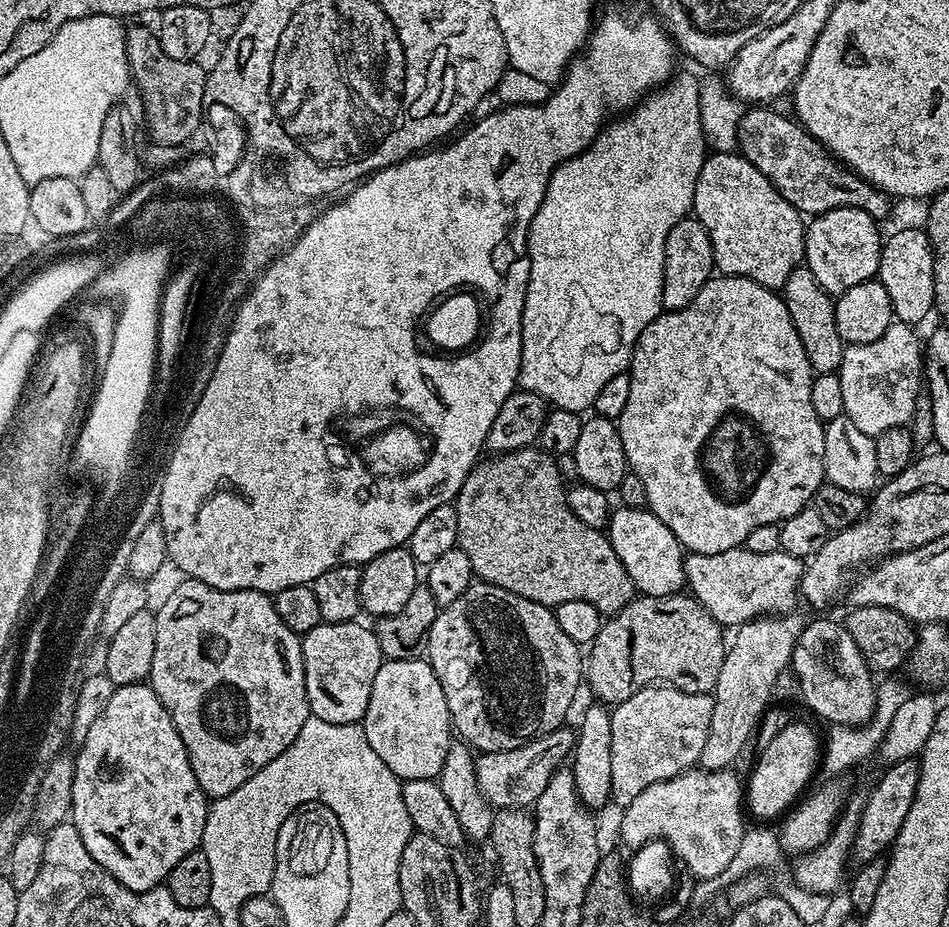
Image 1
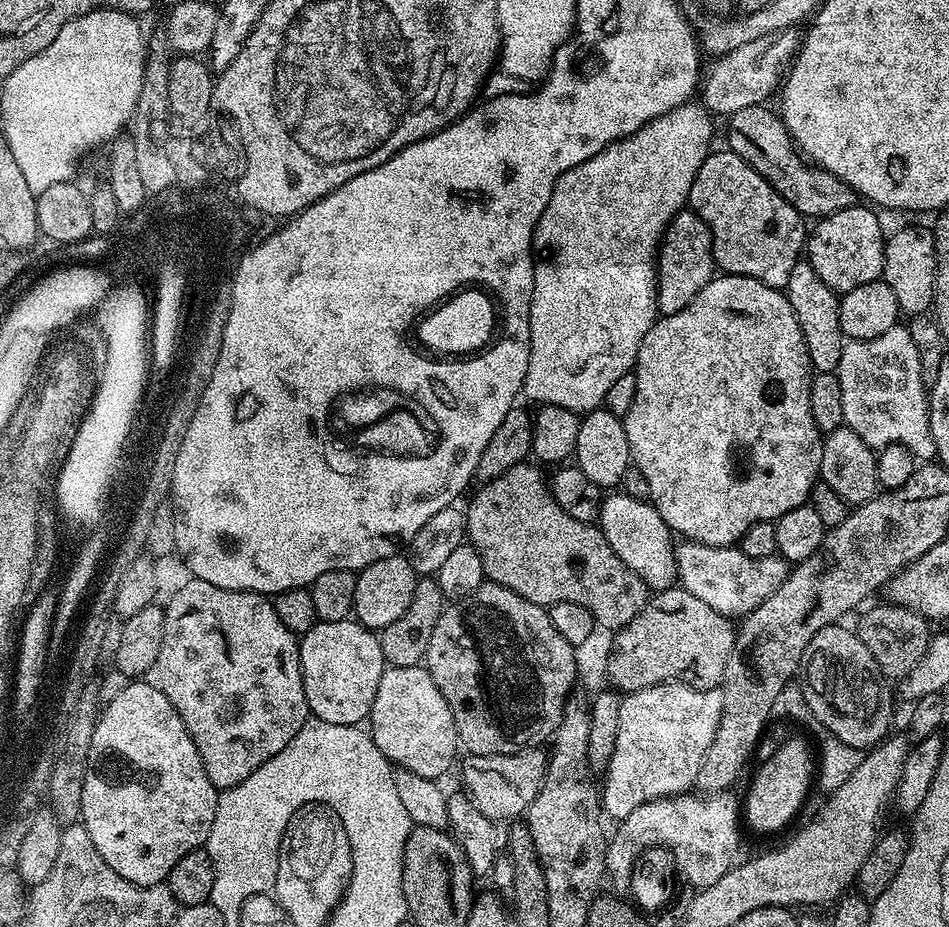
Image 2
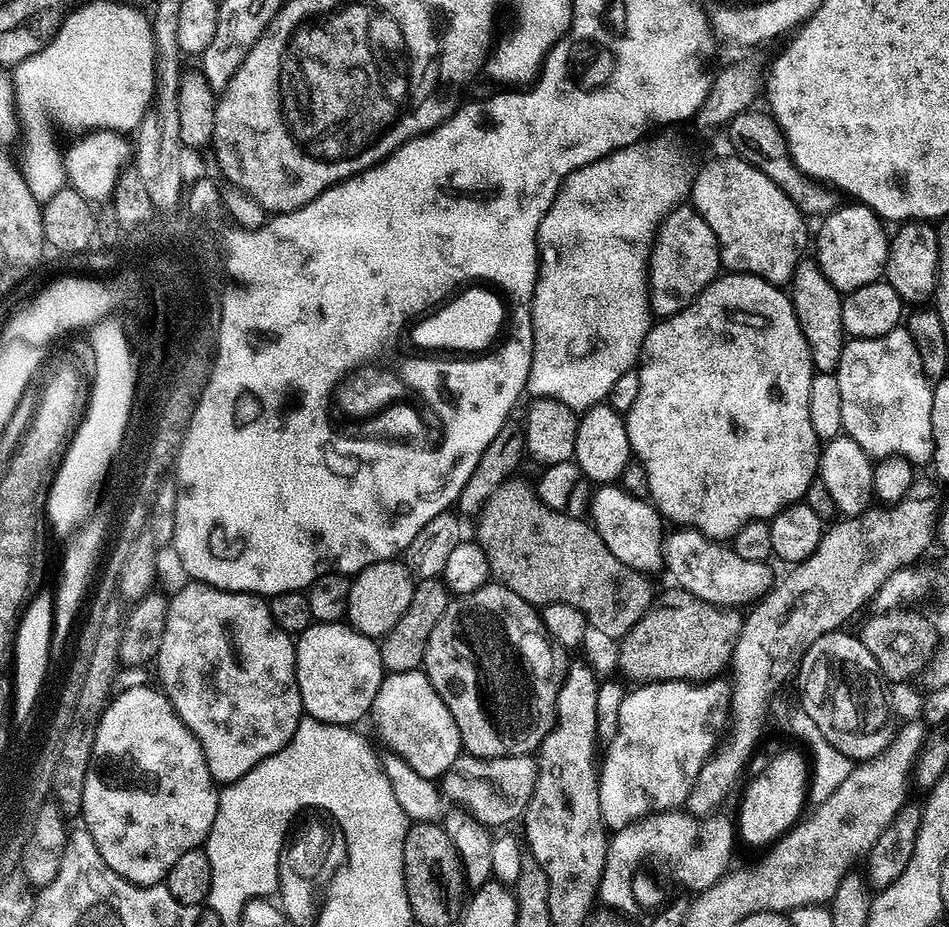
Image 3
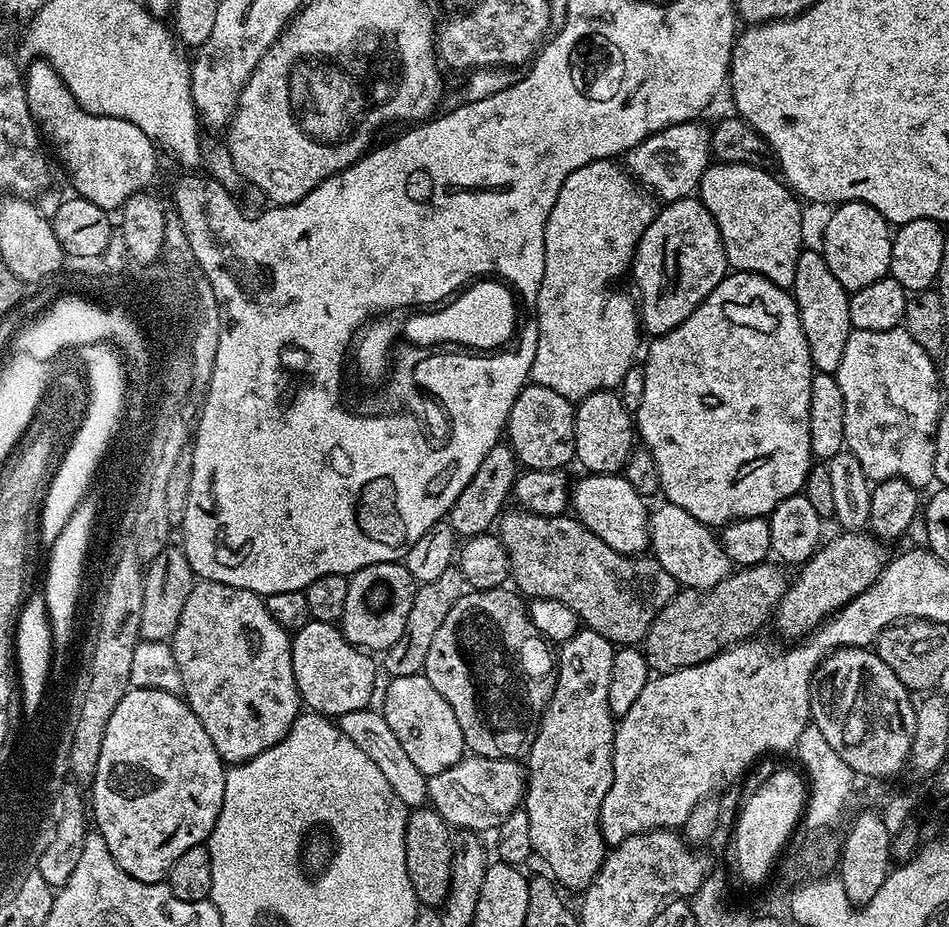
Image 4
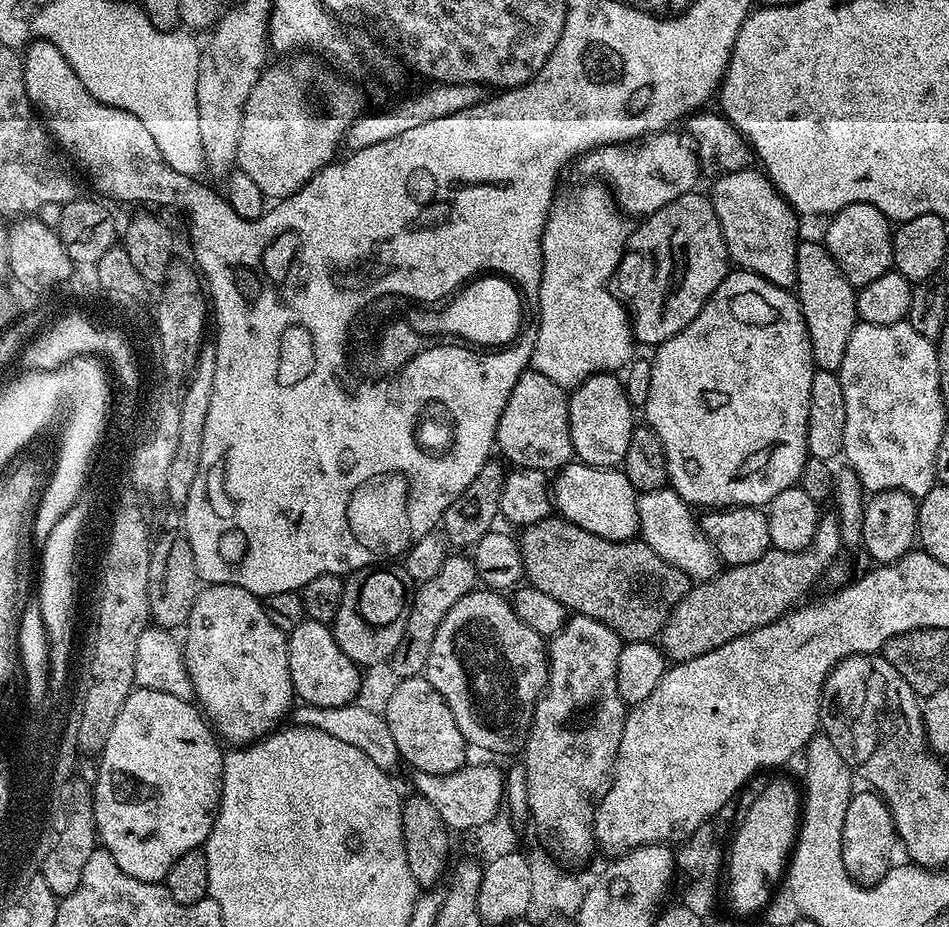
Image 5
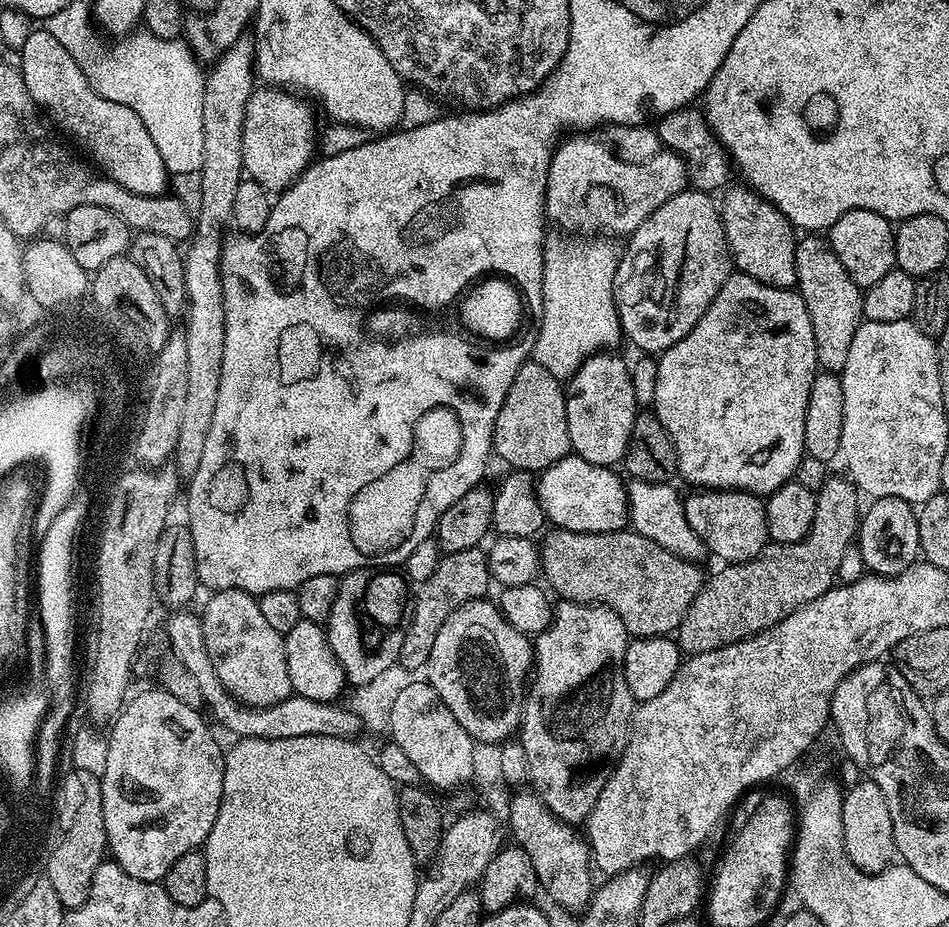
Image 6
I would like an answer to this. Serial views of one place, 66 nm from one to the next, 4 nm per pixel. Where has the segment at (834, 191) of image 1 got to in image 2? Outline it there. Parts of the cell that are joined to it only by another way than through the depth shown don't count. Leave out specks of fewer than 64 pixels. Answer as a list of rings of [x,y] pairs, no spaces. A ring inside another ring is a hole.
[[[764,104],[752,105],[729,115],[726,120],[727,147],[755,172],[762,174],[762,178],[766,178],[773,190],[782,194],[782,198],[786,198],[786,202],[790,202],[801,217],[823,218],[838,210],[857,207],[858,193],[834,174],[805,159],[788,133],[779,111],[772,109],[771,112],[768,108]]]

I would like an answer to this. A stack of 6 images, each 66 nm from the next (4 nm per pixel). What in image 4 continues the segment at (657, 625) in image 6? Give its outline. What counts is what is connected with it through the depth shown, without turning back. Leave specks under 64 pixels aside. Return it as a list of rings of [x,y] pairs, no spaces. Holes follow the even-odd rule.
[[[505,511],[498,521],[498,535],[508,555],[511,583],[516,583],[515,587],[532,600],[555,598],[570,606],[570,610],[580,616],[583,627],[602,634],[602,638],[609,640],[613,646],[639,645],[647,637],[654,618],[658,618],[660,611],[676,596],[676,579],[666,574],[666,570],[662,570],[651,555],[623,556],[618,550],[610,550],[610,546],[606,546],[606,542],[602,542],[602,538],[598,538],[598,534],[591,532],[575,515],[543,516],[515,511]]]

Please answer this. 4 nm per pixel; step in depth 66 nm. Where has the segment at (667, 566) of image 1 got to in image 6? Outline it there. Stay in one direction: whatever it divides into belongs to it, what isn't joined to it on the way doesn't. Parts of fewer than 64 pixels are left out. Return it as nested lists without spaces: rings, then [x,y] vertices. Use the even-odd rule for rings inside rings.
[[[569,454],[554,466],[544,469],[536,480],[536,497],[544,511],[547,523],[571,532],[618,532],[628,524],[628,490],[621,473],[603,464],[591,464],[582,457]]]

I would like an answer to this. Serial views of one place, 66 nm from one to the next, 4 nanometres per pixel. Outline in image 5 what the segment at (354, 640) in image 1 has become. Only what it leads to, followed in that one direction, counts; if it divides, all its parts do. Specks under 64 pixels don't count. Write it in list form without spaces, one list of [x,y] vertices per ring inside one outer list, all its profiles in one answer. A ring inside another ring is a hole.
[[[306,618],[302,622],[302,626],[294,626],[294,630],[287,633],[287,637],[292,691],[303,703],[329,708],[330,706],[346,706],[359,697],[360,681],[362,679],[361,669],[353,660],[346,658],[346,654],[342,654],[333,629],[329,625]]]

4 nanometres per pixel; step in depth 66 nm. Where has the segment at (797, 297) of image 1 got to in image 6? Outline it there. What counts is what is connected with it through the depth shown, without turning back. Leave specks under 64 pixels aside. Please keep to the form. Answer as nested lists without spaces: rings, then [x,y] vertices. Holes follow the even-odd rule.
[[[808,234],[796,242],[796,288],[806,302],[810,314],[810,326],[814,326],[816,363],[823,371],[839,372],[846,366],[850,354],[850,342],[864,320],[862,290],[846,274],[846,266],[838,262],[832,245],[820,234]]]

